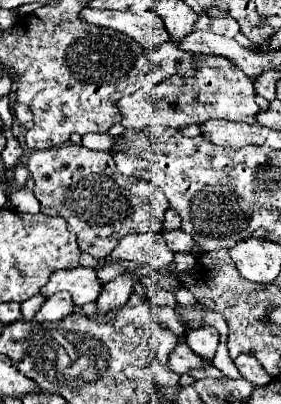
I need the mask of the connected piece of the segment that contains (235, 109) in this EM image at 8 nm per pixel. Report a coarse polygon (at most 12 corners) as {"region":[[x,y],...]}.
{"region":[[196,55],[120,99],[126,129],[256,123],[252,81],[226,57]]}

